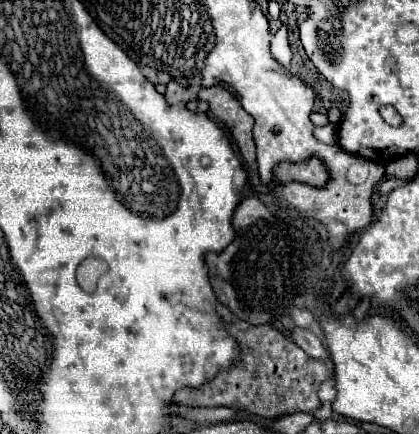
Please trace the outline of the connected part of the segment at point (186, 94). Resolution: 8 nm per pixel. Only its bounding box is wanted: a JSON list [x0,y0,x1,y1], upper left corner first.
[165,81,197,103]

